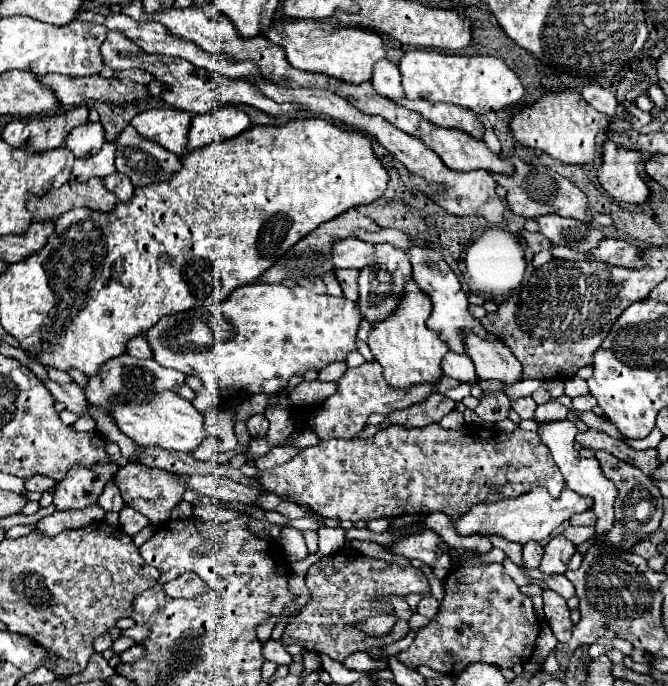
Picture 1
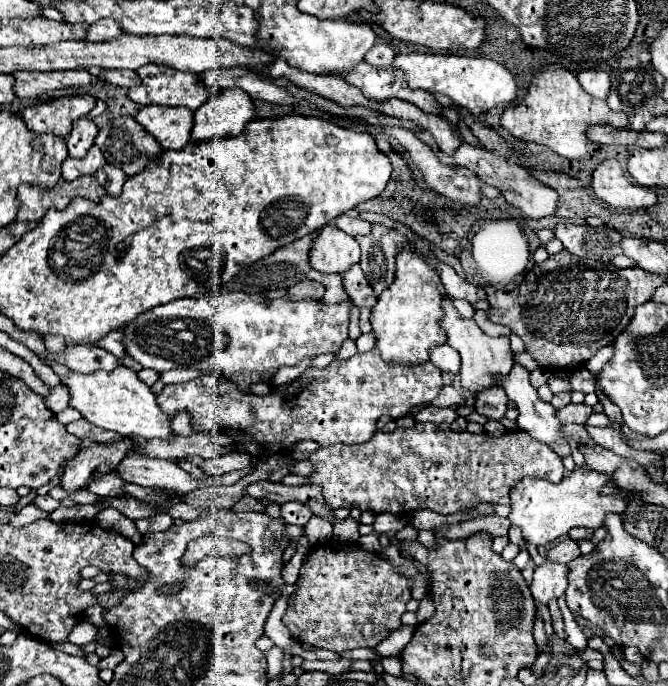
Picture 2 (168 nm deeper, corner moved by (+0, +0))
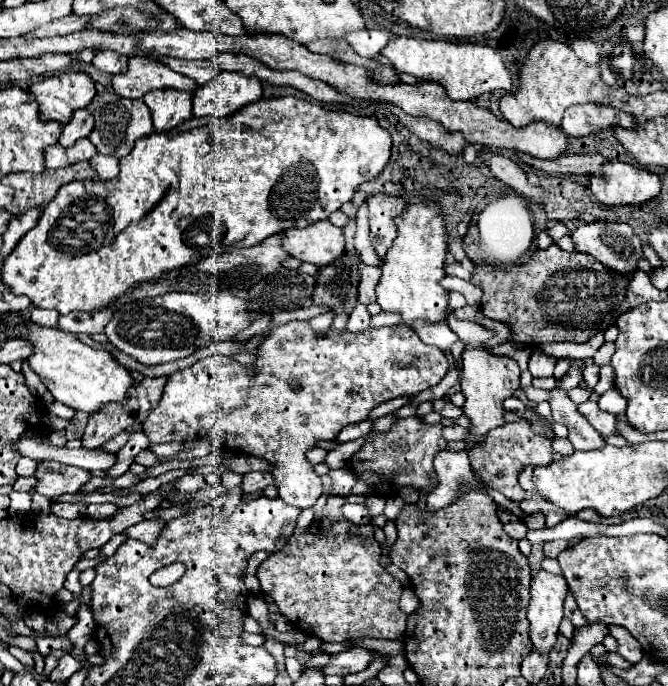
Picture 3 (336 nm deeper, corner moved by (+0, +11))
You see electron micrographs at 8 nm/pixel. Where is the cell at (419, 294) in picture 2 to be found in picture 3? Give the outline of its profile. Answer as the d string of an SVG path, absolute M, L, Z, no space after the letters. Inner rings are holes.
M407 206L407 210L397 216L397 228L399 234L393 242L393 246L385 254L385 262L381 266L381 280L377 284L377 304L381 306L383 312L395 312L401 316L401 322L405 322L409 328L417 318L423 318L427 322L441 322L447 318L447 302L449 302L449 292L441 286L441 280L445 278L445 254L447 254L447 232L445 224L441 218L441 212L437 206Z

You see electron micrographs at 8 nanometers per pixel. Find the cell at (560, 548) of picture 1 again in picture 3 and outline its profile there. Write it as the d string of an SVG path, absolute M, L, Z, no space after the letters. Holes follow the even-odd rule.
M543 568L533 574L527 618L531 622L533 646L539 652L549 652L557 640L565 596L567 584L561 574L551 574Z

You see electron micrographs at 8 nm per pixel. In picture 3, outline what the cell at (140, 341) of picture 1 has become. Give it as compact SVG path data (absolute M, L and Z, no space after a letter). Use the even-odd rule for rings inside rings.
M103 308L103 310L91 312L91 314L71 312L71 314L65 314L59 318L59 328L65 332L73 332L73 334L85 332L91 336L91 334L105 330L105 324L111 320L111 314L113 314L111 308Z

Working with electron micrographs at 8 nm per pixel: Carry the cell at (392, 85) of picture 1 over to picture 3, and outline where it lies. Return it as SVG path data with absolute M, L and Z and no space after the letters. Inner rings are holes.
M359 30L355 32L353 36L349 34L347 36L347 42L353 46L355 52L359 52L361 56L367 56L367 58L373 58L377 56L385 46L387 42L391 40L391 32L389 30Z

